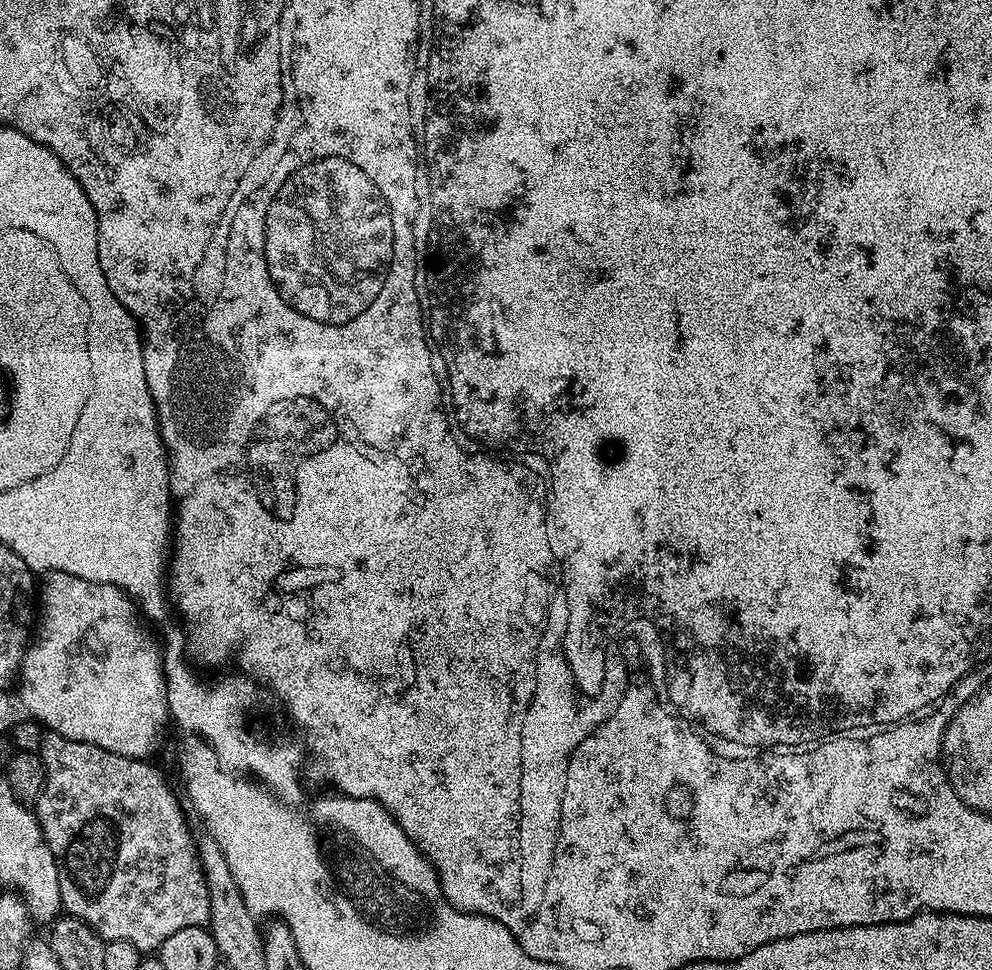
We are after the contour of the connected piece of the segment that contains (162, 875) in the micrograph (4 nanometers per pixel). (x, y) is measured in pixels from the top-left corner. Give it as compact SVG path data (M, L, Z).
M55 734L45 735L38 753L44 763L44 789L36 799L34 811L36 819L40 821L40 829L50 846L50 854L54 854L58 866L58 886L60 887L60 903L63 911L70 916L76 916L82 922L86 922L98 933L104 941L117 940L118 942L130 942L138 946L141 954L155 953L177 930L186 930L186 926L207 925L210 918L210 894L206 886L204 872L200 869L200 857L198 844L192 841L192 832L184 821L184 812L172 793L172 788L160 777L160 772L154 765L144 760L131 760L125 756L114 754L110 750L102 750L93 744L86 742L74 742L70 738L62 738Z

